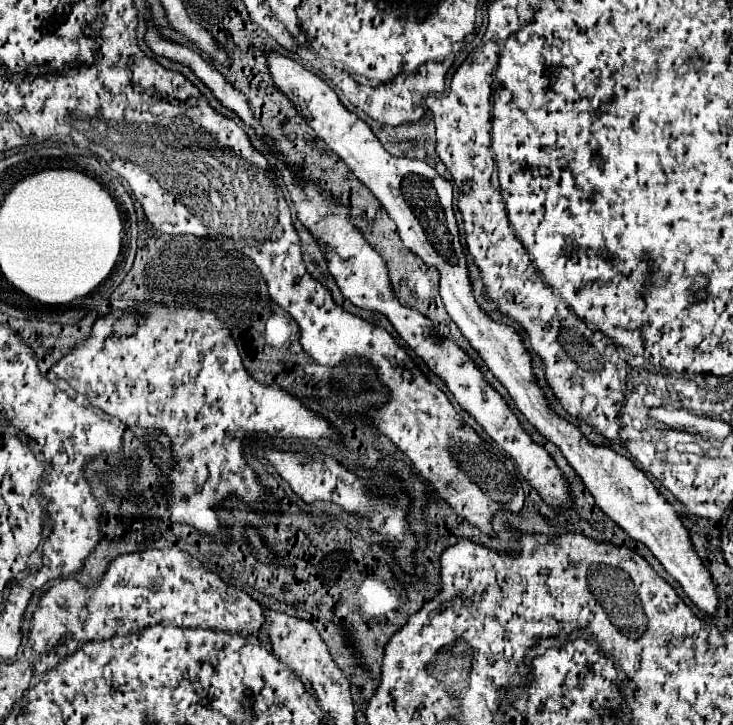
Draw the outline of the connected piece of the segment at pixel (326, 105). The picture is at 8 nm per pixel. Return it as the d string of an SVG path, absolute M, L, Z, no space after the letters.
M269 53L267 57L271 77L275 87L285 93L299 113L307 119L307 123L315 129L315 133L347 163L347 167L355 173L355 177L371 189L371 193L385 207L389 217L395 221L399 237L407 249L419 255L427 265L433 265L441 273L439 291L445 303L449 317L457 323L469 345L481 355L483 363L489 371L501 381L501 385L509 391L517 409L525 415L525 419L551 443L555 443L569 465L577 471L585 487L595 497L597 505L605 515L609 515L631 539L647 545L657 561L665 567L665 571L683 587L683 591L691 597L691 601L705 613L715 615L717 609L717 591L711 583L709 571L703 567L701 559L693 551L687 529L681 519L673 511L673 507L661 497L661 493L653 487L647 475L633 465L631 459L611 451L609 447L595 447L589 443L581 431L561 419L553 409L549 409L545 395L535 383L531 357L525 351L519 335L507 327L491 321L477 305L471 283L467 277L467 263L463 255L463 247L459 243L459 231L453 213L453 187L449 181L441 179L431 165L425 161L393 157L385 151L381 141L375 137L371 127L357 117L357 113L349 111L337 97L337 93L321 81L317 75L307 71L301 63L295 63L279 53Z

